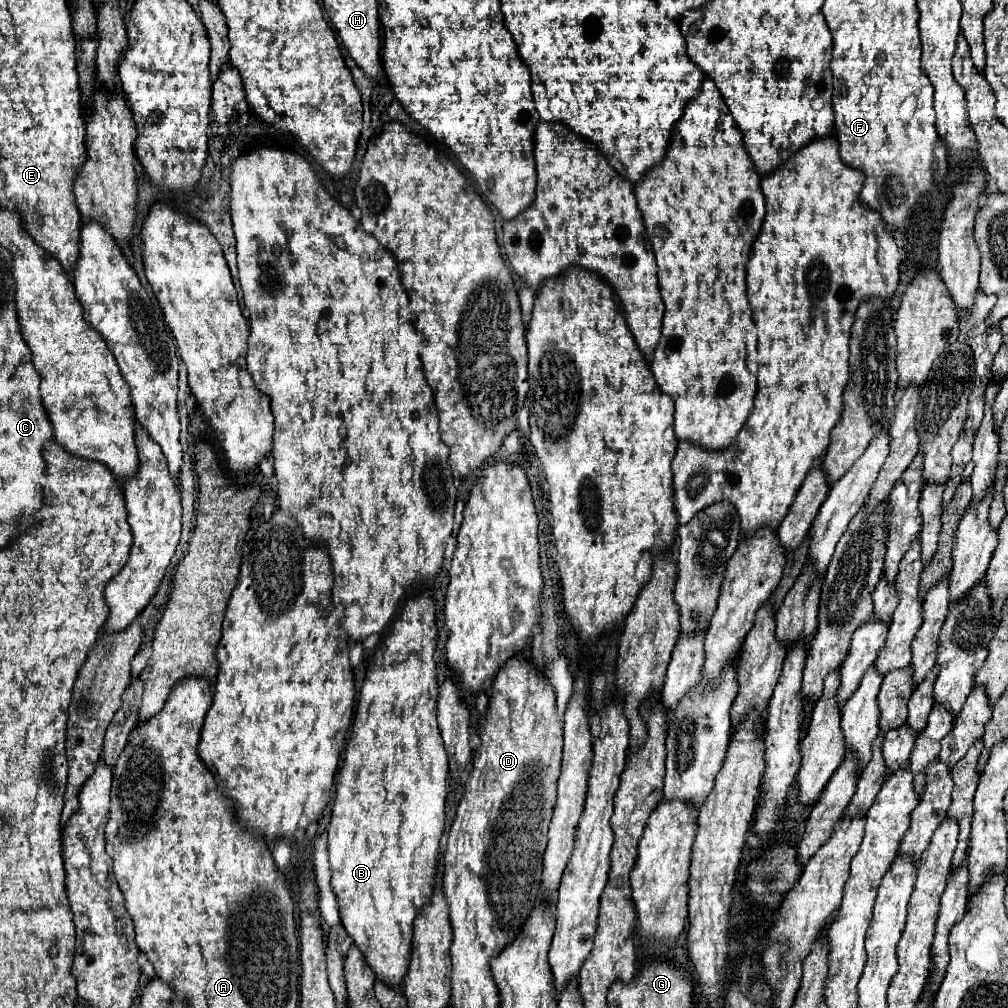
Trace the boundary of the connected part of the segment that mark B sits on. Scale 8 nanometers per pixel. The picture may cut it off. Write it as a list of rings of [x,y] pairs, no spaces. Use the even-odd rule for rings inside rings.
[[[424,591],[404,603],[390,633],[378,645],[372,667],[360,689],[328,827],[332,889],[338,897],[342,925],[364,953],[376,977],[386,981],[386,985],[400,985],[408,969],[412,923],[416,909],[422,909],[432,895],[444,829],[448,757],[436,721],[436,633],[434,599]]]

